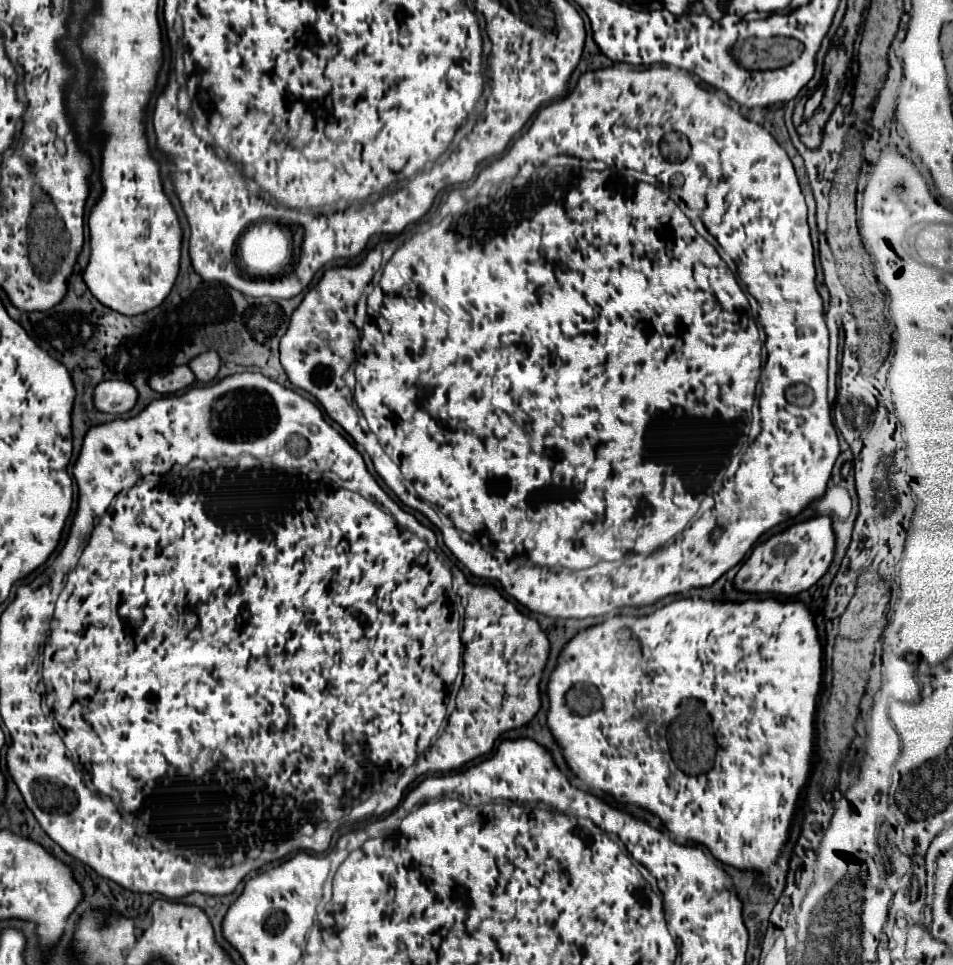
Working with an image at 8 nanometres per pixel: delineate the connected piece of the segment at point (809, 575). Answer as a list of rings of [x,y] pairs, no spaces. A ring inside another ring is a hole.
[[[816,516],[804,522],[796,522],[790,528],[772,534],[760,542],[748,560],[742,564],[734,578],[734,586],[744,592],[774,592],[774,594],[798,594],[816,584],[828,570],[836,552],[836,534],[830,516]]]

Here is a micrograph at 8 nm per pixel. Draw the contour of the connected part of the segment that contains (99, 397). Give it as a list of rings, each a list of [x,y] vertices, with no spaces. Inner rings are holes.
[[[104,380],[94,388],[94,406],[108,414],[128,412],[136,404],[136,398],[136,388],[122,380]]]

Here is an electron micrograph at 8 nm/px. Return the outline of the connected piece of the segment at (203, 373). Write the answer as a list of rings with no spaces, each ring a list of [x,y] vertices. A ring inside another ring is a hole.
[[[210,350],[210,352],[204,352],[204,354],[196,356],[196,358],[188,364],[188,368],[194,372],[196,380],[200,380],[200,382],[210,382],[210,380],[216,376],[218,368],[220,368],[220,358],[218,358],[216,352]]]

